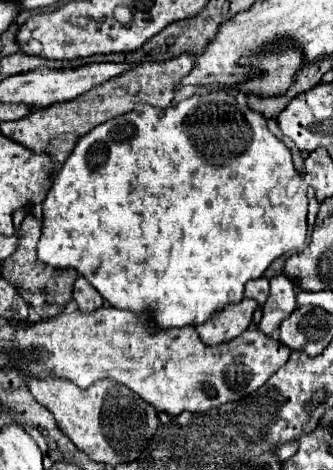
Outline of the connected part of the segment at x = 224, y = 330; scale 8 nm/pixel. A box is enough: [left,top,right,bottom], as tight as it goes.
[196,298,258,346]

